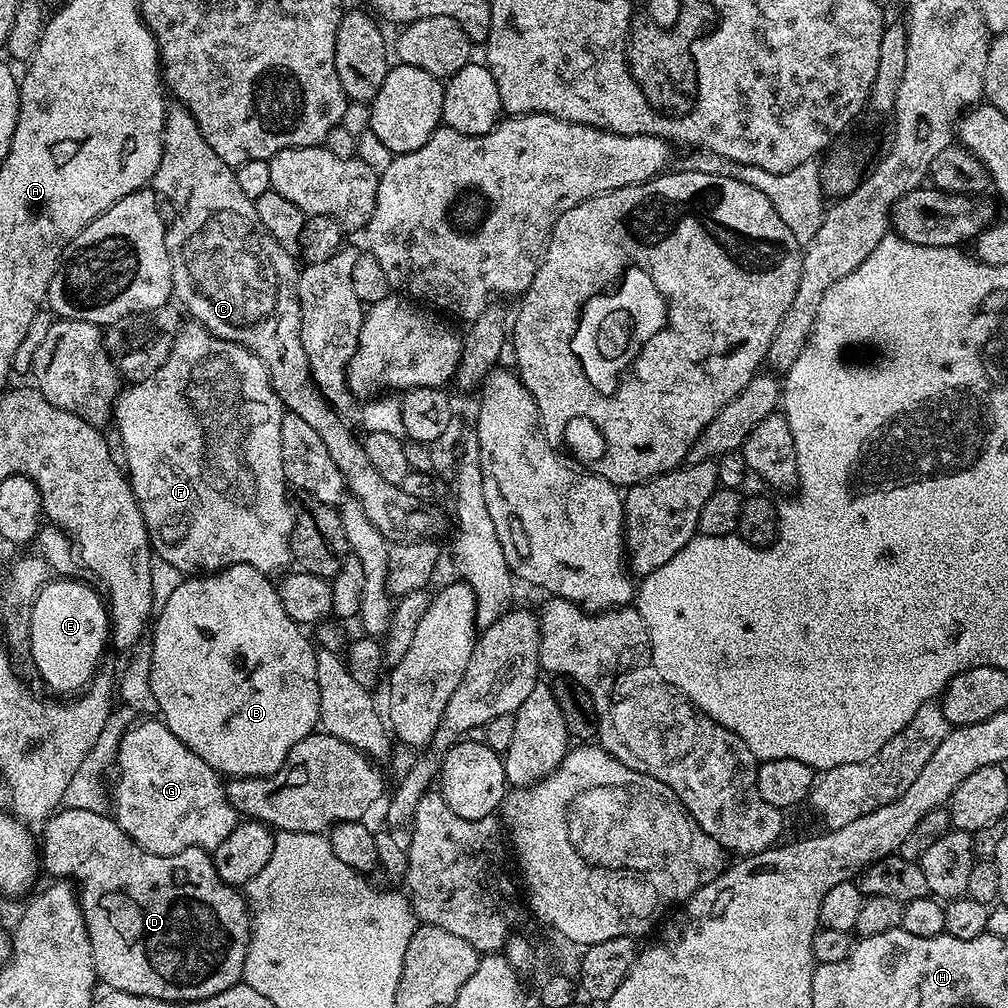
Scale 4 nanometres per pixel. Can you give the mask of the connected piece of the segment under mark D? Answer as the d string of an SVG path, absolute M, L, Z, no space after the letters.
M61 807L59 810L52 813L48 817L46 823L43 825L44 828L44 840L42 836L42 868L45 873L49 872L52 878L67 878L69 881L77 880L80 883L80 899L78 899L78 905L81 911L84 912L85 924L89 930L90 946L93 947L93 962L96 964L96 974L101 981L104 980L108 983L109 989L125 992L126 994L138 994L139 996L145 996L146 998L158 998L159 1000L174 1000L177 1002L187 1002L190 1000L205 1000L210 998L214 994L222 994L222 990L230 990L234 985L241 983L244 975L244 963L246 962L246 954L248 953L248 938L250 935L250 913L247 907L240 906L235 908L234 905L239 902L241 903L242 896L240 896L233 885L222 882L222 878L218 878L218 870L214 866L211 855L203 848L187 848L182 850L178 854L170 854L169 856L159 856L158 854L150 854L146 850L142 850L138 845L135 844L125 832L123 832L116 824L115 819L111 815L105 814L104 812L95 812L94 810L74 810L73 808Z

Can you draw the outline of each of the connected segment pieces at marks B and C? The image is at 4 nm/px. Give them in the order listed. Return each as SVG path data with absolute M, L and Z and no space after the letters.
M235 564L229 568L221 568L219 572L211 574L200 574L195 578L181 579L178 590L174 590L174 594L170 594L170 598L166 598L164 604L159 605L158 615L154 620L154 628L156 624L156 633L150 637L152 645L152 669L150 670L150 686L154 686L154 698L158 698L158 706L160 707L159 715L163 717L164 724L171 730L175 736L180 739L187 748L194 750L194 754L198 754L198 758L202 758L212 766L216 773L224 776L231 774L267 774L277 772L282 766L282 762L286 762L286 758L290 754L290 750L298 742L302 742L302 738L306 738L310 733L317 731L320 722L320 699L318 698L318 682L316 681L316 653L313 641L306 635L305 629L301 625L295 624L290 618L290 614L286 614L286 610L280 601L280 595L276 593L276 584L273 583L265 573L258 571L254 566L249 564Z
M183 106L175 107L169 107L164 117L162 162L158 162L158 170L152 175L151 183L151 187L165 201L168 199L176 211L176 217L170 220L164 233L175 303L180 303L192 315L189 317L210 334L250 349L261 360L285 409L298 414L298 418L307 422L318 434L318 438L326 442L326 450L330 453L330 458L334 458L334 466L342 470L347 491L356 495L355 503L390 544L414 541L431 535L434 528L431 512L424 509L427 507L418 506L414 496L407 494L401 485L388 482L382 474L378 474L378 470L374 470L361 437L352 433L351 426L343 420L345 417L333 407L312 379L306 346L302 346L300 299L296 293L298 267L292 261L295 260L293 253L282 250L282 246L278 246L278 242L274 242L272 235L258 222L254 201L242 194L233 168L222 162L222 158L218 158L214 150L210 150L210 142L206 142L202 130L198 130L198 122L194 122L188 109Z

